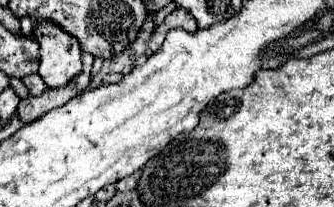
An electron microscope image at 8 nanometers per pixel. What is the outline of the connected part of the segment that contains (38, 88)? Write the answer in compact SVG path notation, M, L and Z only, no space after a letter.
M30 73L30 75L22 77L22 81L30 89L30 95L42 95L46 91L46 83L42 81L42 77L38 73Z

